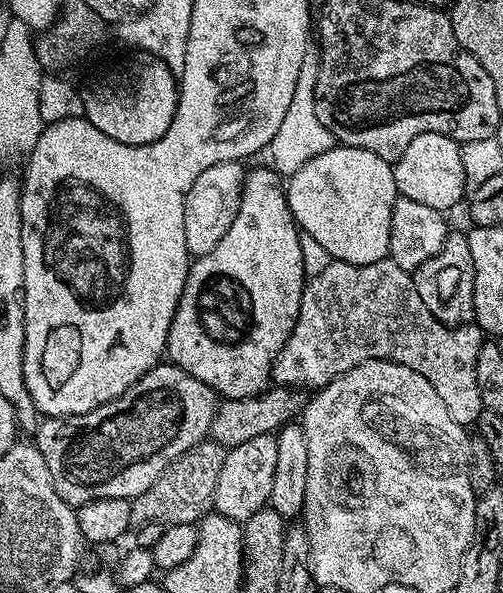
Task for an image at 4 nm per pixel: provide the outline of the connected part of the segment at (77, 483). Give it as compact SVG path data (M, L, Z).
M160 362L154 368L150 368L137 382L133 382L133 386L129 386L129 390L125 390L125 394L121 394L117 398L113 398L85 414L49 416L40 419L33 433L33 443L35 447L41 450L41 458L45 458L45 466L49 466L49 474L53 478L53 486L57 490L57 494L61 494L61 498L66 504L78 506L85 502L100 500L101 498L121 498L122 500L132 501L136 496L145 494L145 490L149 490L149 486L153 486L153 482L157 482L157 478L161 478L161 474L174 460L181 458L181 454L185 454L193 446L197 446L203 440L208 439L216 407L217 394L212 388L205 386L205 382L193 378L193 374L181 370L176 364Z

